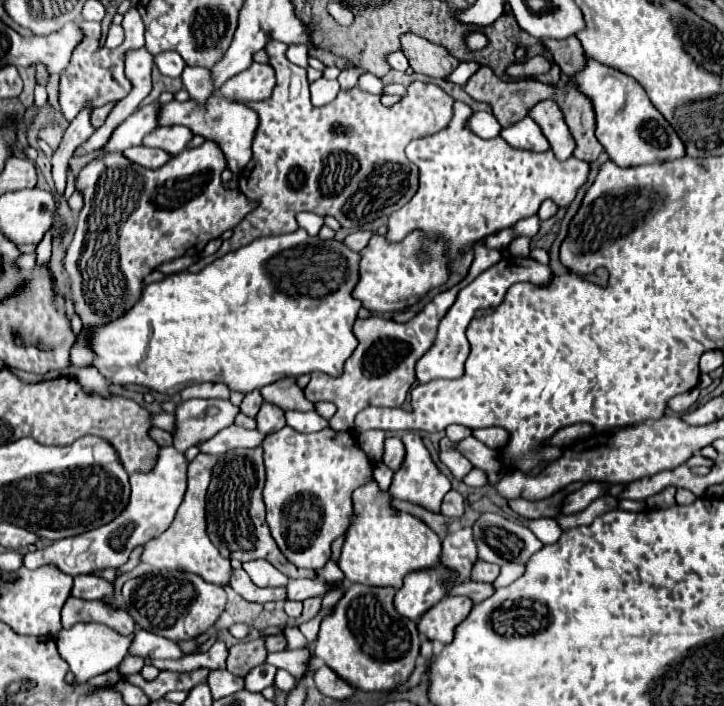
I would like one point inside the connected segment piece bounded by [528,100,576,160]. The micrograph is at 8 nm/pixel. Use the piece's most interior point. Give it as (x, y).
(546, 114)

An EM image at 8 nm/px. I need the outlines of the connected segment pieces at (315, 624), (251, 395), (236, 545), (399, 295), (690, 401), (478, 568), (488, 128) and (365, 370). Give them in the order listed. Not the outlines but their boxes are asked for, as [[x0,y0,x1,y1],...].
[[300,610,330,642],[240,390,264,418],[206,448,316,578],[352,230,448,312],[668,388,700,414],[472,560,500,582],[468,112,502,138],[304,240,502,430]]

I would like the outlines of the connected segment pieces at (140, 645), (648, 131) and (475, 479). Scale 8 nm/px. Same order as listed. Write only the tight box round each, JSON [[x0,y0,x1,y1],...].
[[128,630,184,660],[568,56,686,168],[462,468,488,488]]

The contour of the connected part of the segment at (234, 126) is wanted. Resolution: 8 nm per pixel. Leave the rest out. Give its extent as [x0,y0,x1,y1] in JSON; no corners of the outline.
[158,92,258,174]

